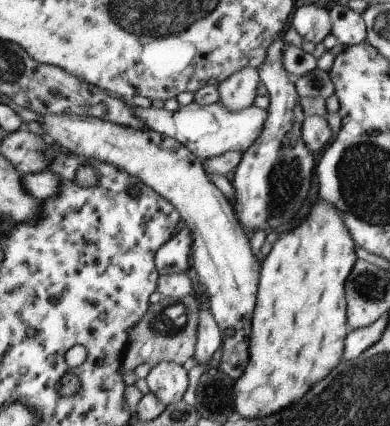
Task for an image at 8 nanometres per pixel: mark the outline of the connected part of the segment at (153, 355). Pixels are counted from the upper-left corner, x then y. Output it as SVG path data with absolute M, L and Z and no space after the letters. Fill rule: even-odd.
M195 292L180 299L161 297L147 308L145 316L129 332L129 340L121 361L121 372L129 374L135 366L147 362L151 367L159 361L171 361L186 366L194 353L198 322L199 300Z

